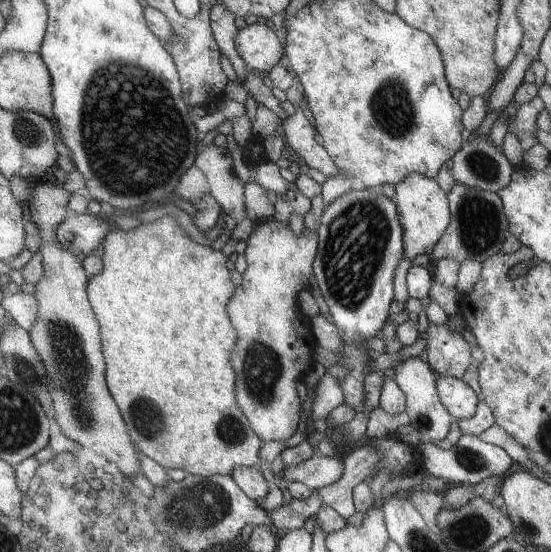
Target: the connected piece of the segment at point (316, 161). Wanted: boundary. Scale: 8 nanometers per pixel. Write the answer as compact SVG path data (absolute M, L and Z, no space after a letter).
M301 107L281 121L285 140L298 160L303 160L310 168L323 172L325 176L337 176L340 170L333 162L324 146L315 141L314 123L309 122Z

